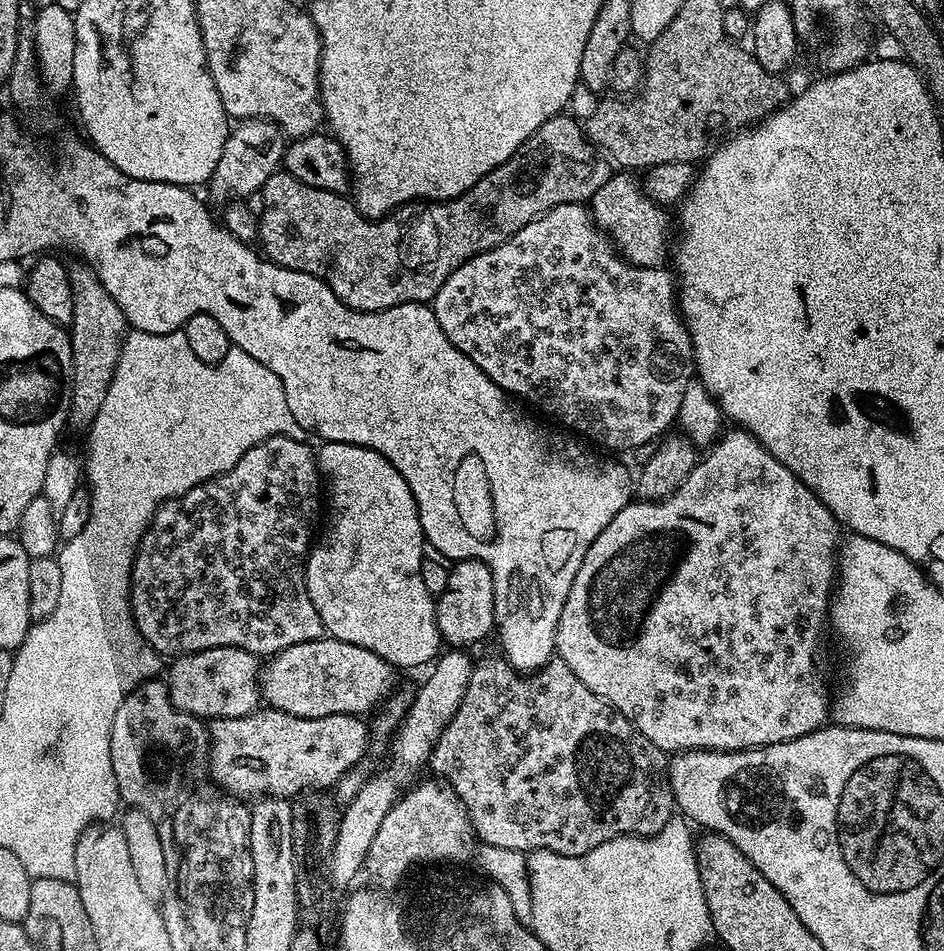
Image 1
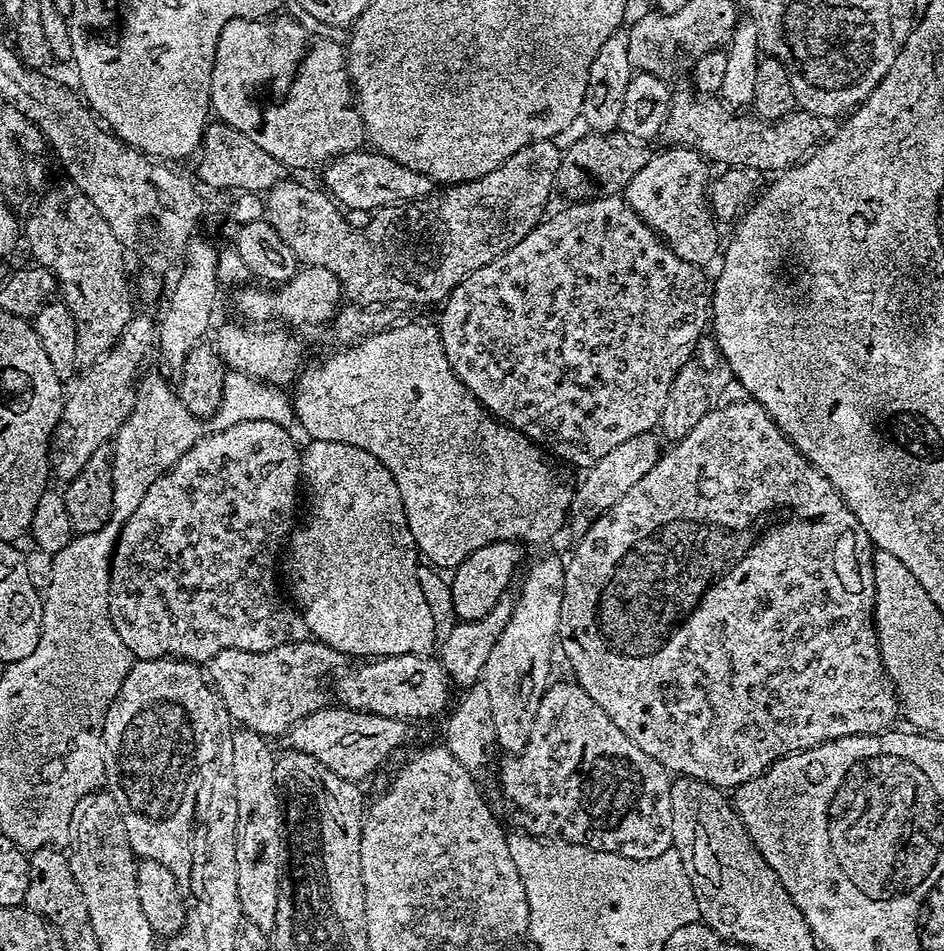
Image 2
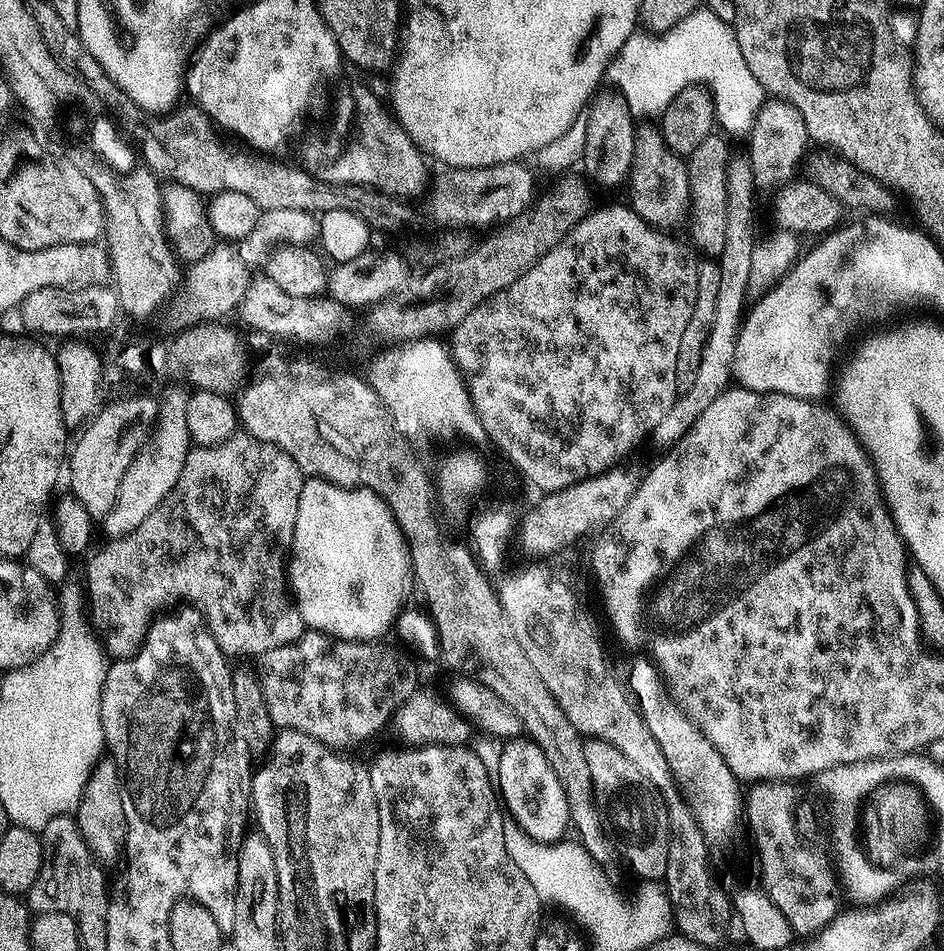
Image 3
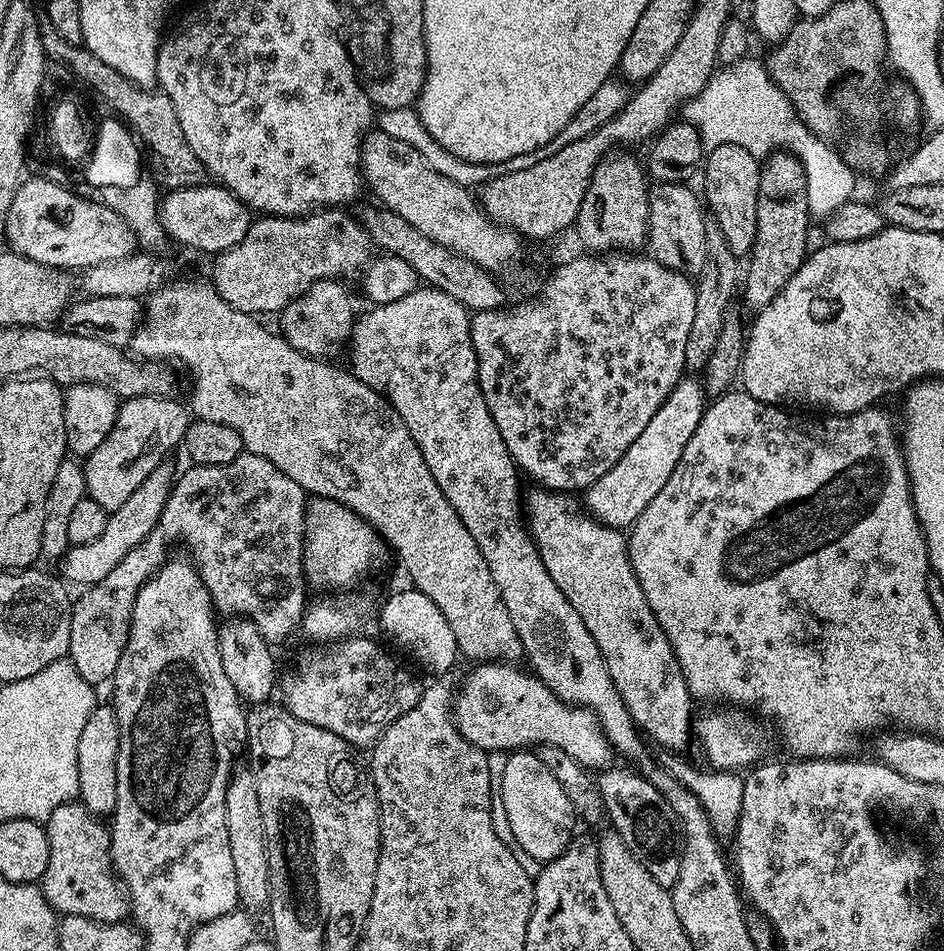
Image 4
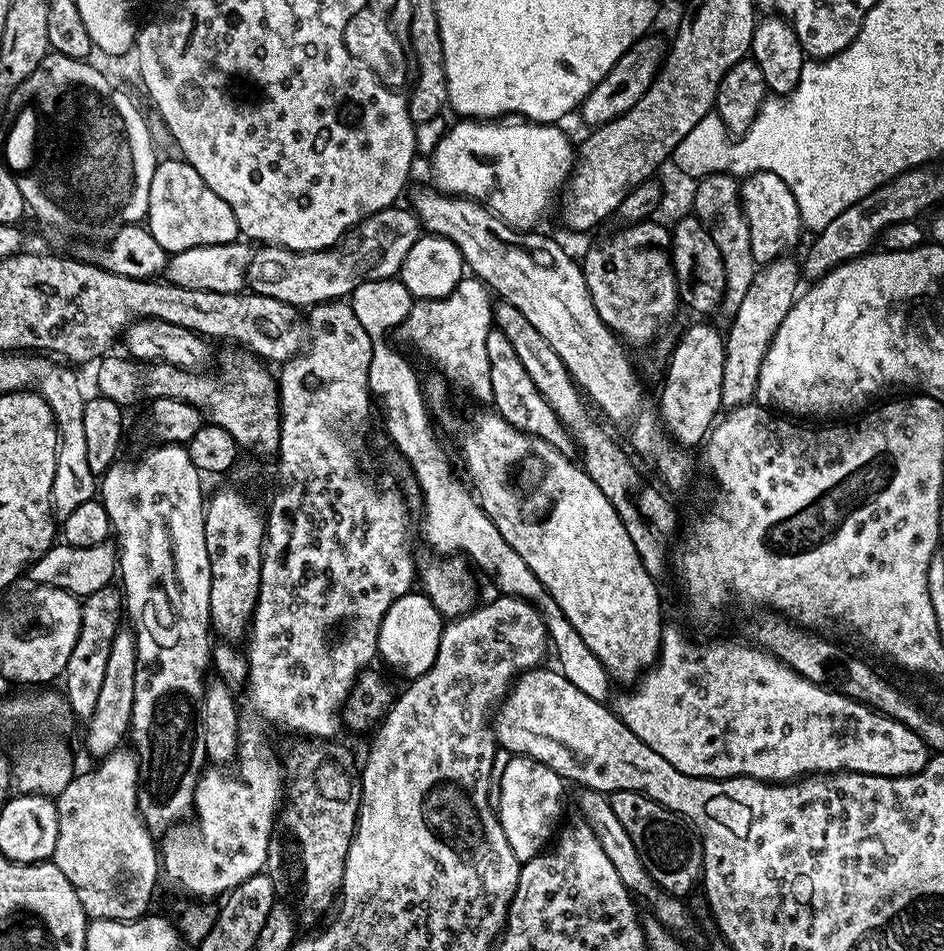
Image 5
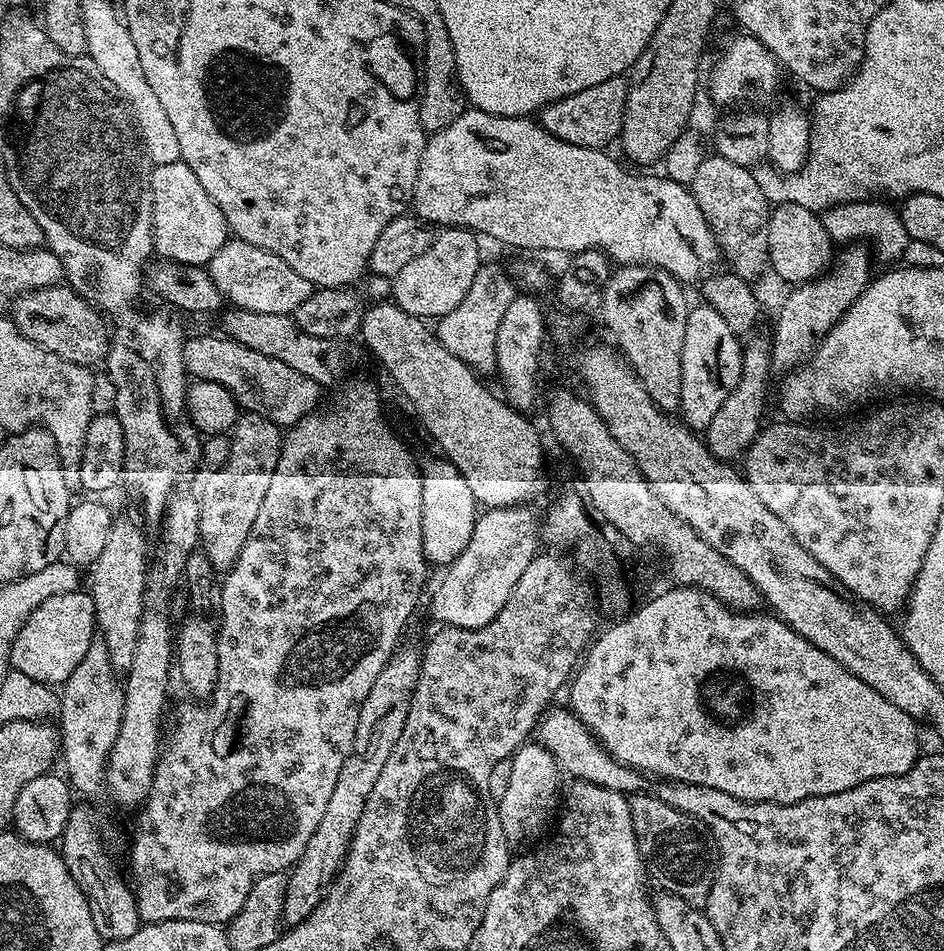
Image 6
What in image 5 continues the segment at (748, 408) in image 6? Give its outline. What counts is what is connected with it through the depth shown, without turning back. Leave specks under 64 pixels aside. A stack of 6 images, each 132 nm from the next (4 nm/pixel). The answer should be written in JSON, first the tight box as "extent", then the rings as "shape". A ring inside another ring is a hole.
{"extent":[721,255,802,410],"shape":[[[791,255],[772,260],[769,264],[757,267],[754,282],[750,282],[750,290],[746,290],[746,298],[738,305],[738,314],[730,318],[732,324],[726,328],[724,336],[724,361],[722,362],[722,398],[721,405],[731,410],[743,404],[753,403],[758,374],[762,371],[762,362],[766,358],[766,350],[770,350],[770,342],[774,334],[778,334],[778,326],[782,326],[782,318],[790,314],[792,303],[801,291],[802,268],[792,261]]]}

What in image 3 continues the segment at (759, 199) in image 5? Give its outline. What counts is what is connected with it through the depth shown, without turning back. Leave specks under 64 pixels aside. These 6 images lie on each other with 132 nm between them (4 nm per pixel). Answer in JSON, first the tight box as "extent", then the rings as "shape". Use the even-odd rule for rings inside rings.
{"extent":[687,134,730,258],"shape":[[[711,134],[687,157],[688,198],[690,215],[687,217],[688,232],[692,240],[708,258],[719,257],[722,246],[726,246],[726,168],[730,151],[723,135]]]}

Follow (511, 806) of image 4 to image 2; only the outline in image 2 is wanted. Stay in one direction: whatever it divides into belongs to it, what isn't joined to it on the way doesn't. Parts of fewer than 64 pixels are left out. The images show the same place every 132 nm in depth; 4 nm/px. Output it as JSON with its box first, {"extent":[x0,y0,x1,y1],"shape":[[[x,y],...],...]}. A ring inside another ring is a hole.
{"extent":[482,560,565,754],"shape":[[[544,560],[541,564],[529,566],[528,573],[520,584],[520,597],[515,597],[510,622],[506,622],[506,630],[502,630],[498,642],[494,642],[494,650],[490,650],[490,658],[486,658],[482,687],[486,690],[486,694],[490,694],[490,710],[494,718],[496,744],[504,747],[508,754],[519,754],[523,751],[530,738],[534,714],[538,714],[538,702],[544,697],[544,689],[553,679],[552,651],[555,653],[558,648],[564,569],[565,565],[561,561],[559,564],[556,560]]]}

